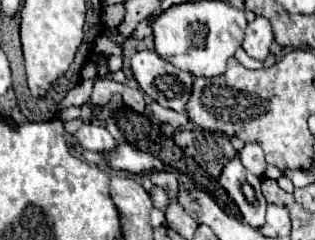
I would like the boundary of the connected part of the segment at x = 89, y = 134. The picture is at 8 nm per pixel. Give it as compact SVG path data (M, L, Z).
M90 122L82 124L76 130L76 140L82 144L82 148L86 150L94 150L94 152L106 152L106 150L114 150L116 148L116 140L108 134L108 130L104 126L94 126Z

